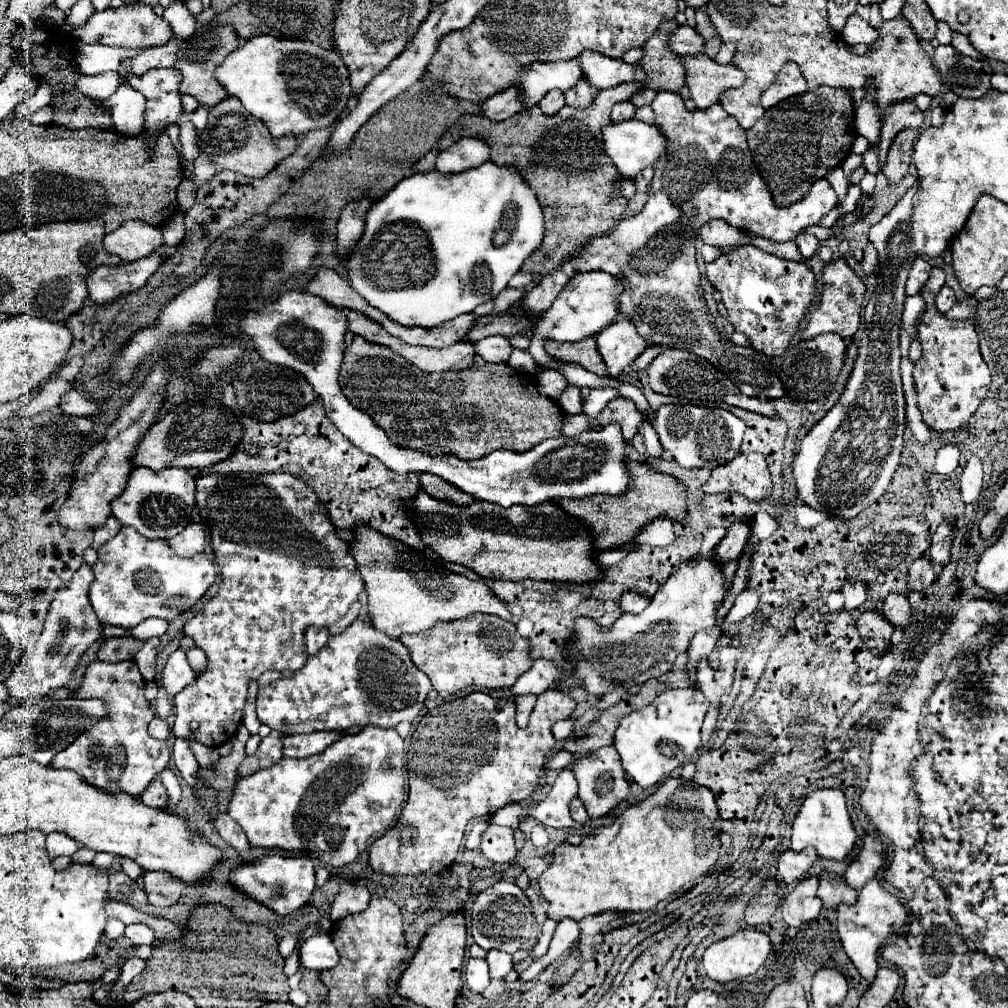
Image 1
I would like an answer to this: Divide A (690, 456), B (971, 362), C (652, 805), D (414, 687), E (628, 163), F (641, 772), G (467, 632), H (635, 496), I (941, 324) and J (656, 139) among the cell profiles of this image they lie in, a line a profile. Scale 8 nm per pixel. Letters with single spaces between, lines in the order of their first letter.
A
B I
C
D
E J
F
G
H

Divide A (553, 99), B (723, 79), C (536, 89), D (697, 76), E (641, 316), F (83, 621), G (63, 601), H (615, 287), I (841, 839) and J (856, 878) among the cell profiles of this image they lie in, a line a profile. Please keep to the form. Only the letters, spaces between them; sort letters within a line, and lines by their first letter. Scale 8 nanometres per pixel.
A
B D
C
E
F G
H
I
J

